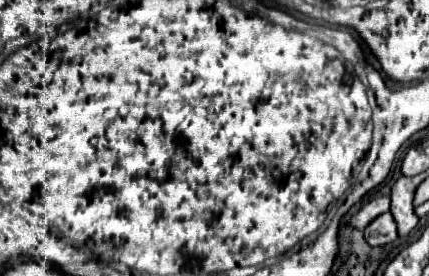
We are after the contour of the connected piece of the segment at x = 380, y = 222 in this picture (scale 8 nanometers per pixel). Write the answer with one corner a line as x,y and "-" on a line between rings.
389,212
377,216
367,228
365,228
365,240
371,246
385,246
397,240
397,226

